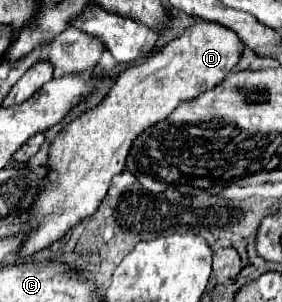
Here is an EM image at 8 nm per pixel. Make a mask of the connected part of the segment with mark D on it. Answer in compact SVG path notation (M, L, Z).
M200 21L188 27L180 37L164 45L160 51L124 69L114 81L108 95L94 107L68 123L66 131L54 141L50 149L48 169L58 173L56 183L40 189L34 199L30 221L26 231L34 229L34 235L20 247L20 255L28 257L64 237L68 227L76 225L84 217L96 213L104 199L110 181L124 169L130 143L142 133L142 129L166 119L174 107L182 101L190 101L196 95L214 89L240 61L244 51L242 41L218 23Z

